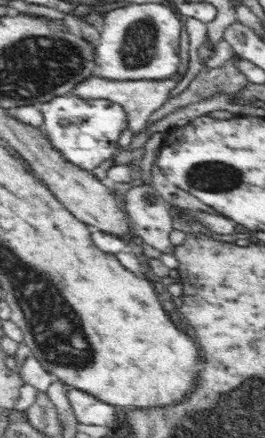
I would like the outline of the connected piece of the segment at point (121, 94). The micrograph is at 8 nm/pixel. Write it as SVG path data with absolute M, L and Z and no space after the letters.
M96 73L87 80L79 82L71 95L79 96L83 99L107 99L121 105L126 112L127 127L133 135L137 135L145 130L149 116L168 100L169 92L175 88L179 81L171 78L165 80L107 80L99 77Z

